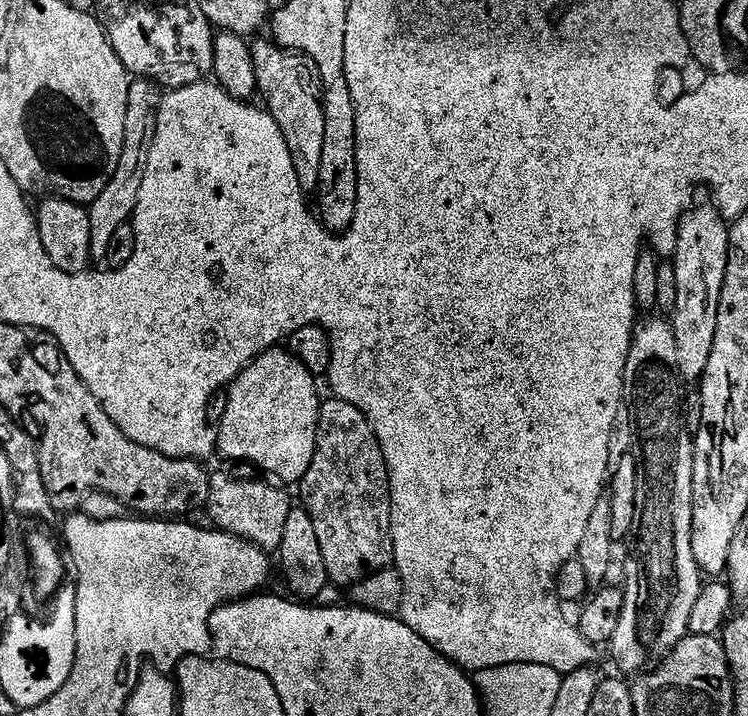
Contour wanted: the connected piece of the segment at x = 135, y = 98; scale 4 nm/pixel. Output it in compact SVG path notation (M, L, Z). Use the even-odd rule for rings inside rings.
M136 78L128 85L126 134L124 135L124 149L122 150L122 158L118 162L118 170L114 170L114 178L110 178L106 190L102 190L102 194L98 194L98 198L94 198L94 202L87 205L88 217L90 218L90 250L92 251L93 257L100 258L100 256L109 255L112 252L114 234L118 234L118 226L129 223L134 214L134 210L138 206L138 190L142 190L142 178L146 174L148 151L154 142L154 134L158 126L158 110L160 109L161 99L162 89L154 80Z

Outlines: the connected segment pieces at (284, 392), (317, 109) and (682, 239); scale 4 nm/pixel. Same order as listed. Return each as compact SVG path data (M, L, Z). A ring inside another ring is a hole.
M277 346L263 352L263 354L260 355L253 364L246 366L246 370L242 370L238 375L236 375L236 379L233 380L226 389L228 401L225 402L224 413L220 416L220 428L218 424L218 431L215 433L216 452L219 453L219 455L224 455L228 460L249 460L250 463L257 464L260 468L265 468L265 470L269 472L267 475L269 477L277 476L277 478L272 478L279 481L281 485L299 485L304 479L306 470L310 470L310 462L314 458L316 435L318 434L318 426L320 425L320 405L322 403L322 395L320 396L319 390L316 389L316 382L318 382L318 380L317 377L313 375L313 372L311 372L311 370L308 369L296 356L293 356L291 352L285 350L283 347Z
M268 38L252 44L252 61L257 93L261 97L264 95L263 103L266 105L266 111L274 118L274 122L278 122L282 130L282 138L286 138L286 146L290 146L290 158L294 158L294 174L298 174L298 182L305 193L315 193L320 187L322 145L326 142L326 122L330 119L326 108L324 112L324 88L320 85L322 77L318 66L312 57L304 56L301 52L290 52Z
M715 203L689 207L680 218L676 231L674 253L674 286L678 286L678 298L674 298L674 310L670 314L674 346L678 349L678 370L685 382L699 382L706 374L710 362L710 350L714 350L714 334L718 330L718 302L722 298L722 286L728 265L729 225Z

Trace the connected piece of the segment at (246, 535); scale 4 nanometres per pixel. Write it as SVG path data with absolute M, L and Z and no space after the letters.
M224 472L217 476L215 473L210 479L206 513L212 519L209 521L221 532L240 536L272 554L282 546L282 534L286 534L286 518L290 516L294 504L293 501L288 501L288 496L284 493L287 491L283 487L264 480L235 480Z

